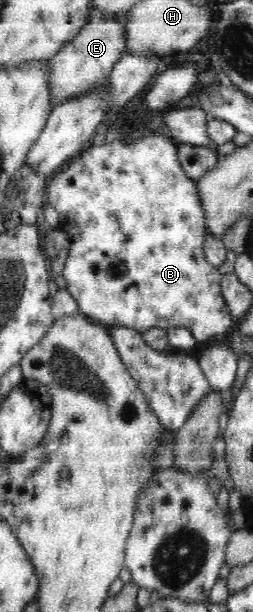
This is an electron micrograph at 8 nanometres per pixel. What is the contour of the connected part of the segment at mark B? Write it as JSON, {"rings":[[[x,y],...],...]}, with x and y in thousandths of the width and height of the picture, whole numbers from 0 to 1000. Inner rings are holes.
{"rings":[[[585,216],[573,219],[545,232],[435,232],[431,235],[403,237],[368,237],[352,235],[352,239],[324,247],[300,258],[285,260],[261,271],[245,273],[237,279],[225,281],[198,292],[198,301],[178,306],[182,312],[182,332],[198,337],[209,337],[233,350],[233,366],[229,374],[245,379],[261,381],[269,392],[281,394],[273,402],[273,415],[261,422],[261,428],[253,428],[253,440],[245,441],[245,454],[261,458],[261,467],[273,474],[273,479],[292,485],[300,495],[316,503],[316,511],[332,515],[360,526],[387,528],[403,534],[490,534],[490,536],[530,536],[530,541],[553,542],[557,546],[593,536],[632,536],[632,538],[664,538],[664,536],[735,536],[759,542],[759,547],[775,552],[783,564],[814,560],[814,557],[830,557],[838,552],[874,552],[877,549],[897,549],[921,539],[917,523],[901,518],[901,505],[897,498],[885,495],[885,489],[877,484],[877,448],[866,440],[854,440],[846,433],[830,433],[830,430],[814,425],[810,408],[810,384],[814,384],[814,371],[802,369],[802,343],[798,332],[787,330],[783,324],[783,306],[775,306],[779,296],[767,296],[735,286],[727,276],[719,276],[719,270],[711,270],[711,263],[704,263],[704,235],[680,229],[672,222],[656,222],[640,217],[601,219],[601,216]]]}

